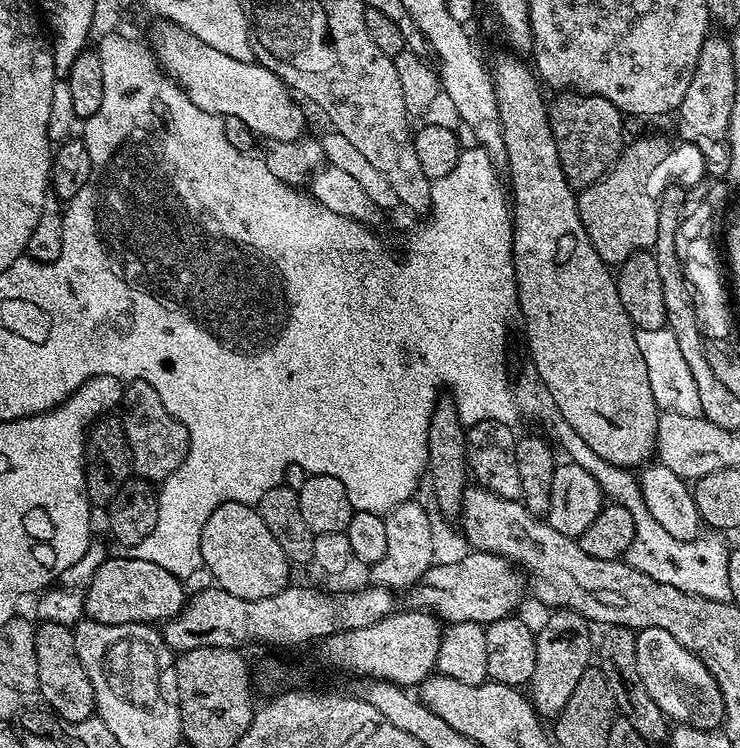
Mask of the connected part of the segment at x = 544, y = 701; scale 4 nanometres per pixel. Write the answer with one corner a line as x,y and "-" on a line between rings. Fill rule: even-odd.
555,609
548,615
550,615
548,620
536,632
534,674
531,675
528,683
532,704
535,706
536,712
546,720
559,716
562,709
565,708
566,702
570,700
570,695
574,692
578,680
590,667
591,656
594,656
594,636
592,640
590,634
592,628
584,616
572,609

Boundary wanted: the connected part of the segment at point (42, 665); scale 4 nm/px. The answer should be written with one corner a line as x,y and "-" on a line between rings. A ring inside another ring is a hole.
54,621
37,623
34,650
38,650
39,695
44,696
51,711
68,722
89,719
96,710
94,686
90,686
90,678
75,654
72,628

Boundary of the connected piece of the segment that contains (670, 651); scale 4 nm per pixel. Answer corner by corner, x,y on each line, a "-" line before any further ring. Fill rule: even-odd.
642,628
636,632
636,665
638,674
642,678
642,686
646,686
650,698
658,702
665,716
671,718
676,724
689,724
695,728
719,729
724,722
724,695
718,682
706,665
695,656
674,634
661,628

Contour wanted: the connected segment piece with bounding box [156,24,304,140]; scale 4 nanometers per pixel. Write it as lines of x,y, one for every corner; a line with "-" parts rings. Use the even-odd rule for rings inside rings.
170,24
164,28
156,45
157,60
194,106
221,118
234,115
260,138
300,140
303,137
304,112
276,73
255,62
238,62
238,58
227,56
179,26

